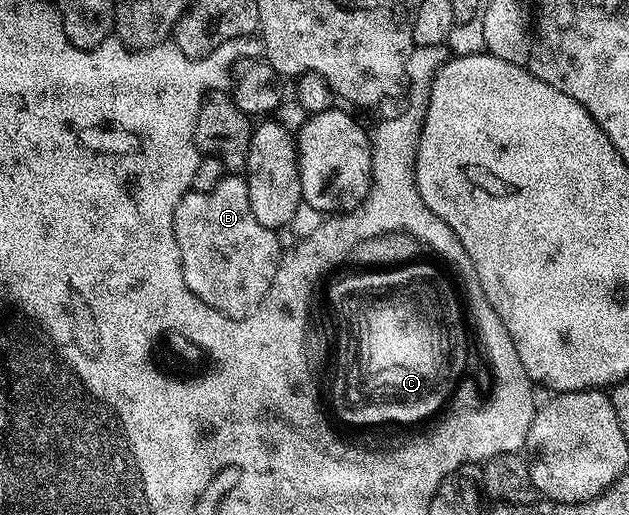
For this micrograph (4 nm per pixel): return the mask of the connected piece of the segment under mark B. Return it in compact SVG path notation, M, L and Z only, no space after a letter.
M226 176L211 192L190 190L179 200L173 223L187 288L203 304L229 318L243 319L256 314L275 280L283 245L277 239L278 231L255 220L248 181L241 176Z

